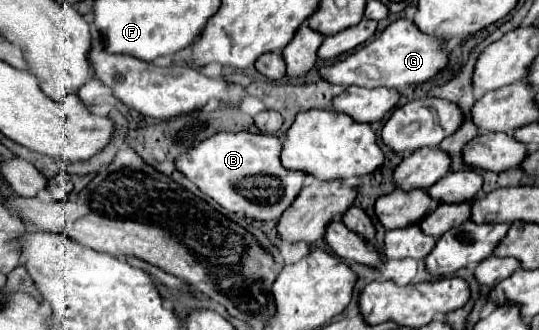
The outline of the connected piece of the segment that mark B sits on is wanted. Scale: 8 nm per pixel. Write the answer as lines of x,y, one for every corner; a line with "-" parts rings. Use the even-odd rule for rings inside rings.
216,133
174,159
174,167
186,175
204,195
232,213
242,213
256,221
278,219
302,189
306,173
282,169
278,153
282,141
264,133

